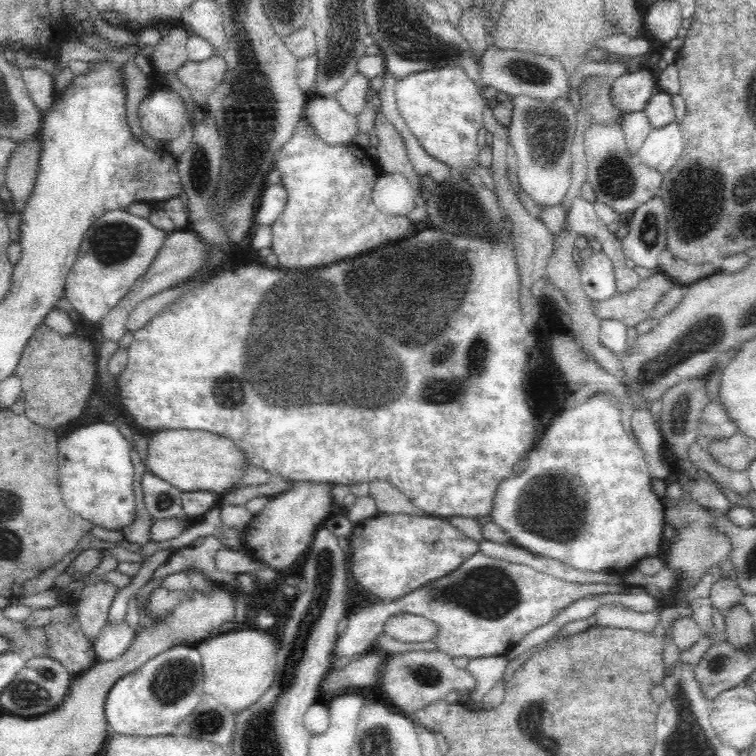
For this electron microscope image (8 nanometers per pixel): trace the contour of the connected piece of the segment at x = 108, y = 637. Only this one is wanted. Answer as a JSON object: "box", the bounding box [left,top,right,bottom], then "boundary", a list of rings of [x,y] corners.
{"box":[93,620,136,660],"boundary":[[[124,620],[121,623],[108,621],[93,639],[93,647],[98,660],[114,660],[124,654],[135,634],[136,631],[130,629]]]}

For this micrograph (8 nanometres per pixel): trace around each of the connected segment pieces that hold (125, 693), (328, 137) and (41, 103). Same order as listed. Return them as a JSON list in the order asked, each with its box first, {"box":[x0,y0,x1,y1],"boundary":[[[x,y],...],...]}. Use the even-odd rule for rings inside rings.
[{"box":[104,645,205,735],"boundary":[[[178,645],[163,650],[140,668],[121,676],[108,691],[104,716],[118,734],[174,735],[177,726],[202,700],[205,676],[201,654],[195,646]]]},{"box":[304,96,360,144],"boundary":[[[310,96],[304,107],[305,118],[313,126],[316,136],[326,144],[353,144],[355,136],[360,134],[356,116],[348,114],[330,96]]]},{"box":[21,65,56,113],"boundary":[[[38,65],[30,68],[21,68],[22,77],[28,92],[40,112],[45,113],[53,105],[56,92],[52,76]]]}]

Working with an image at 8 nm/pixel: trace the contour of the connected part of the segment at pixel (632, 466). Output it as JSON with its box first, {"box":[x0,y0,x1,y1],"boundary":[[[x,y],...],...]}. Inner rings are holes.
{"box":[490,393,665,579],"boundary":[[[594,393],[588,396],[585,402],[574,406],[574,408],[566,407],[562,410],[552,422],[550,426],[546,428],[544,436],[536,441],[537,448],[532,448],[528,452],[528,466],[524,471],[518,475],[511,475],[505,478],[496,489],[492,510],[490,511],[490,518],[492,521],[498,524],[502,530],[504,530],[508,537],[511,538],[512,543],[519,547],[528,549],[535,556],[549,557],[550,559],[558,560],[564,564],[568,564],[578,570],[590,571],[591,573],[598,574],[598,578],[608,579],[611,572],[619,573],[620,576],[628,569],[634,569],[641,567],[642,562],[646,558],[654,558],[660,552],[660,545],[662,544],[663,531],[662,527],[665,522],[664,509],[665,505],[662,505],[661,498],[656,495],[652,489],[653,478],[649,473],[649,466],[647,465],[643,450],[638,443],[632,441],[628,437],[628,433],[622,427],[620,417],[620,410],[616,401],[610,397],[610,395],[604,395],[604,393]]]}

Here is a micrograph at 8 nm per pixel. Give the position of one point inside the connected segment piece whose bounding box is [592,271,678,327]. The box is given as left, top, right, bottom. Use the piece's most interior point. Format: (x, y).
(632, 307)

